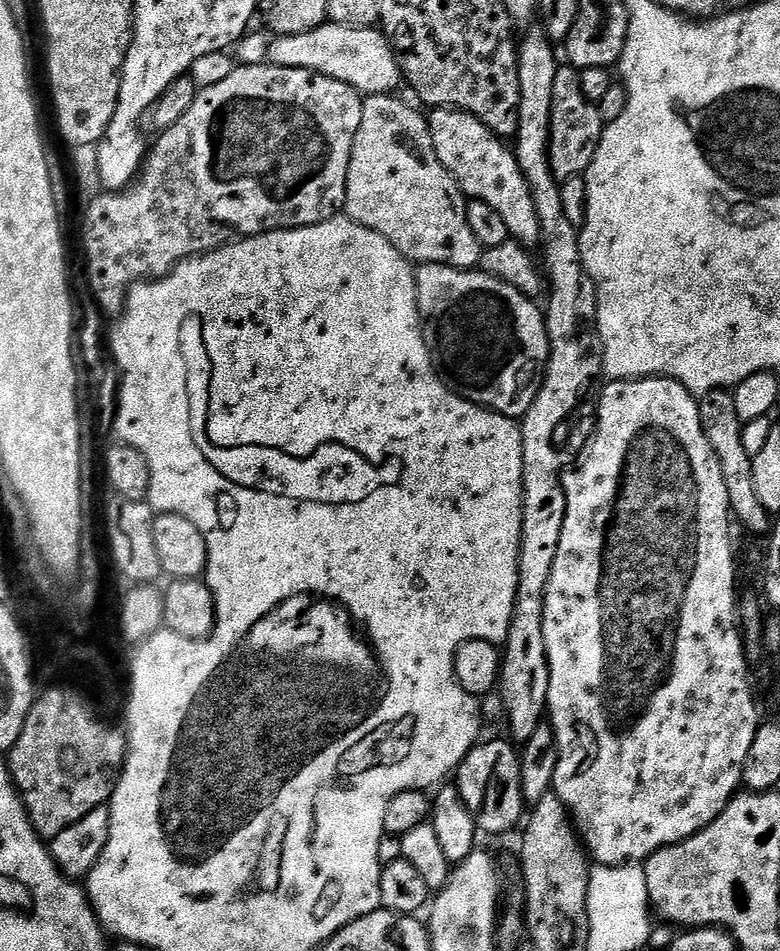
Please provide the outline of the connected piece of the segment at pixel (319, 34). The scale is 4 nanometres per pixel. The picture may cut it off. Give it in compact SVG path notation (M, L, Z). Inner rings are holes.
M326 23L310 30L306 34L294 34L293 36L277 36L268 45L267 63L276 64L279 68L305 68L311 72L317 72L323 76L334 78L338 82L346 82L355 92L364 96L382 96L395 93L396 87L402 84L400 60L388 37L379 27L351 28L341 24Z

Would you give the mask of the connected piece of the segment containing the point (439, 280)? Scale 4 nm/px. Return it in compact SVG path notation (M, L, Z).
M421 264L415 269L415 274L416 301L420 307L420 319L424 326L424 341L429 354L432 355L432 362L436 365L436 371L444 377L448 387L462 398L480 404L484 408L489 408L492 412L513 418L523 418L530 410L530 406L534 406L534 398L538 398L540 387L544 385L544 372L548 369L548 359L552 353L550 338L548 337L548 321L541 305L539 308L533 297L522 295L518 290L514 290L514 286L506 286L506 282L486 275L482 270L448 268L444 264Z

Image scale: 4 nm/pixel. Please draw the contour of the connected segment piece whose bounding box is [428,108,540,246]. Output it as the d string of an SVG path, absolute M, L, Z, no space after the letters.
M437 108L428 116L430 134L434 150L446 166L446 170L456 179L456 184L465 197L486 202L494 206L498 214L506 221L509 237L517 244L534 246L540 244L540 223L538 210L534 210L534 198L522 170L518 170L516 153L508 148L501 137L495 136L490 129L469 112L455 108Z

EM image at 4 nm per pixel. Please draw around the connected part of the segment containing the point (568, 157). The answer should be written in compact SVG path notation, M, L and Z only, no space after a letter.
M561 66L558 78L554 78L554 106L552 107L552 140L548 144L548 161L556 179L563 182L583 176L600 145L605 130L604 119L600 116L597 105L591 104L582 94L580 73L571 66Z

